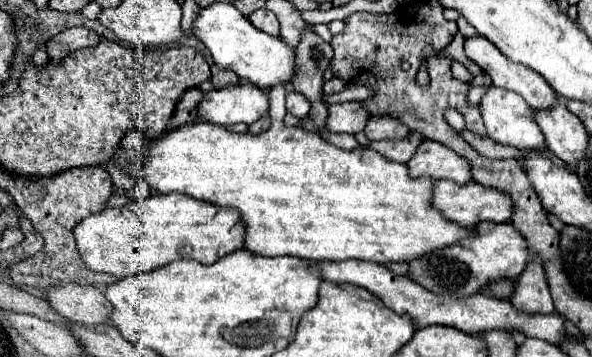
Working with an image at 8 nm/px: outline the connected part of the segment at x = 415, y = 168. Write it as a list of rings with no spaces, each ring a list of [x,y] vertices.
[[[423,140],[415,154],[411,156],[411,162],[407,162],[409,176],[411,178],[421,178],[429,176],[433,180],[451,180],[457,184],[467,184],[471,182],[469,174],[469,162],[461,156],[457,156],[453,150],[447,146],[433,142],[433,140]]]

